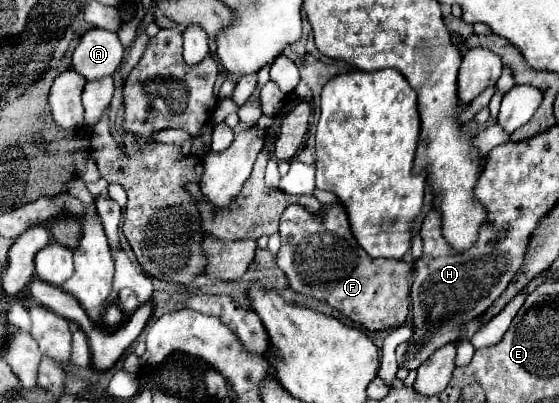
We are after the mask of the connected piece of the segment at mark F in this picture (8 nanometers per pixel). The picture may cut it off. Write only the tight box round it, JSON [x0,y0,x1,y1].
[276,206,416,332]

